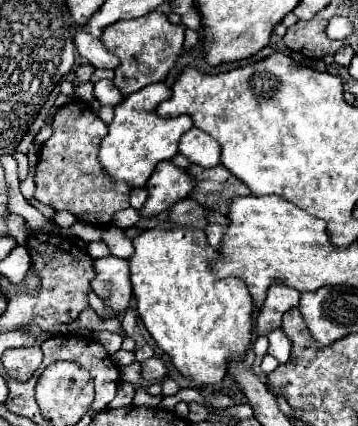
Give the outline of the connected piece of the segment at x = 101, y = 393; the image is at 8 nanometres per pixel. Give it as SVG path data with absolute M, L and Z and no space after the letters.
M64 334L64 336L52 336L48 338L46 342L42 342L42 352L44 352L44 360L42 360L42 366L40 370L44 370L46 366L58 362L58 360L72 360L72 362L78 362L82 368L86 368L92 376L92 382L94 382L94 390L96 390L96 398L92 402L92 410L104 410L116 396L116 390L118 390L118 380L120 380L120 372L118 372L118 366L112 362L110 354L106 352L106 348L100 344L100 342L92 342L92 340L82 340L80 336L76 334Z

